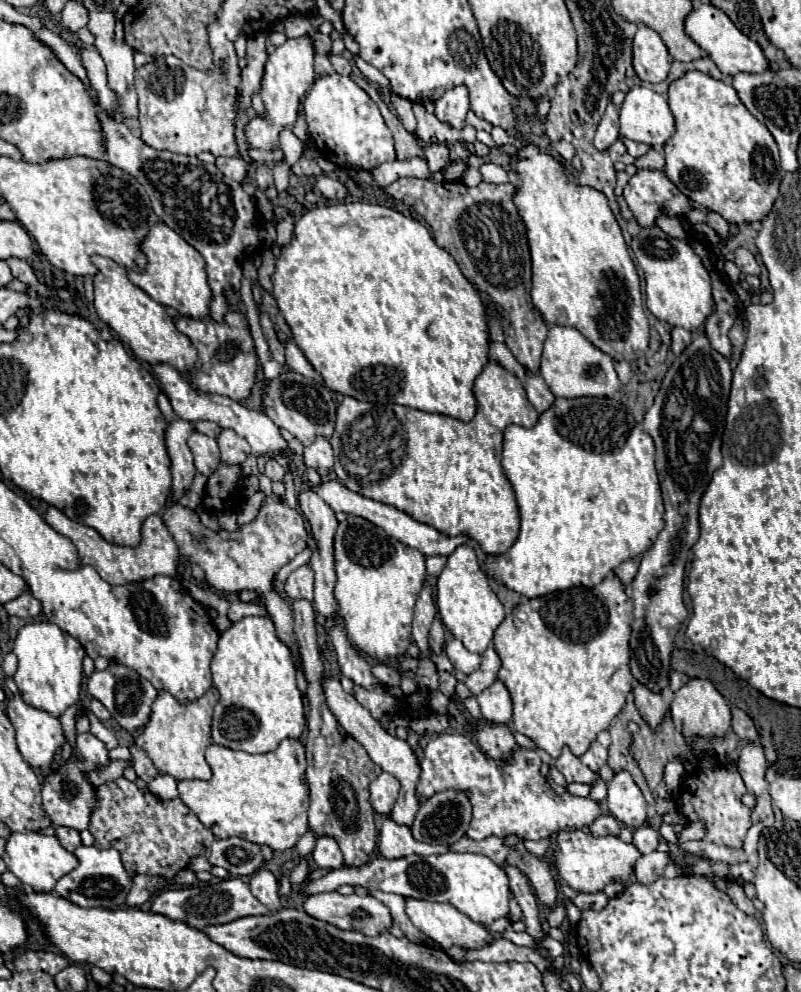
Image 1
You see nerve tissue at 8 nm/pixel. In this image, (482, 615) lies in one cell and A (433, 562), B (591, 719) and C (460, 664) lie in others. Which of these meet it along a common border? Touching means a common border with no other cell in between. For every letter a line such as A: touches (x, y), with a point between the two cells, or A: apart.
A: touches (442, 569)
B: touches (498, 627)
C: touches (464, 646)

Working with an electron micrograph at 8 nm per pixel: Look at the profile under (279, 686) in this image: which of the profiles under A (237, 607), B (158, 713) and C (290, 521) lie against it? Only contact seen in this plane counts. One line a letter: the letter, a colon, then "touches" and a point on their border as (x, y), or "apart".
A: touches (249, 615)
B: touches (213, 712)
C: touches (276, 635)

